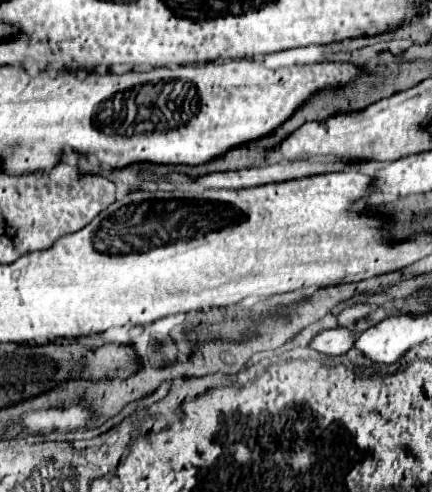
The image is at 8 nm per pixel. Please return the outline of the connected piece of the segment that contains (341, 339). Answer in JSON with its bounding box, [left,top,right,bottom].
[311,327,355,355]

